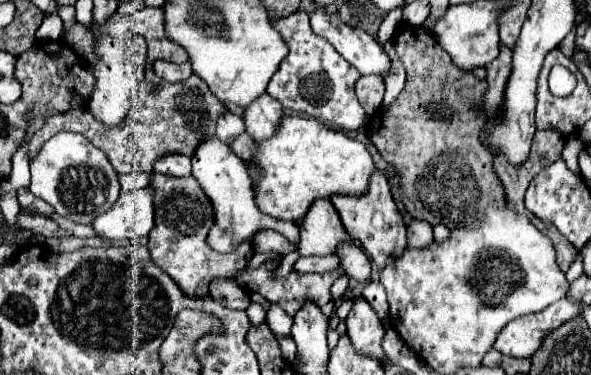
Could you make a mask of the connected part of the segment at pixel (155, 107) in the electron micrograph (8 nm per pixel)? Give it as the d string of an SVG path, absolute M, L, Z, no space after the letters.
M152 64L146 66L146 78L140 82L138 96L132 102L132 108L128 110L128 118L124 118L122 126L104 126L102 122L96 122L94 114L82 106L76 110L68 110L64 114L54 114L46 120L44 128L34 134L30 140L30 158L36 156L40 146L58 132L80 132L84 134L96 148L100 148L116 172L128 174L132 170L136 172L152 172L152 164L164 156L164 154L186 154L192 156L196 146L202 138L216 132L216 120L218 116L226 112L222 102L208 90L206 82L202 82L198 76L190 76L184 82L164 82L162 78L156 78Z

